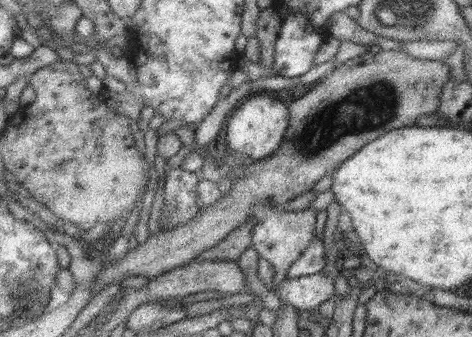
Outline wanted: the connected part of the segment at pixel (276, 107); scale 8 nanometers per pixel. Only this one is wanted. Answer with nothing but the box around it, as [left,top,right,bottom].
[226,91,288,161]

